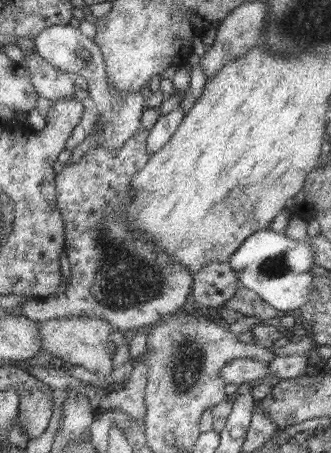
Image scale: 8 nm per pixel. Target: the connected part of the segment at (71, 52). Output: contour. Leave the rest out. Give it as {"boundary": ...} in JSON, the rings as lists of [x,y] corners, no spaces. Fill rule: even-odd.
{"boundary":[[[53,25],[33,37],[33,40],[36,51],[49,64],[52,64],[57,70],[81,76],[87,81],[90,86],[90,97],[95,101],[98,116],[104,120],[104,128],[99,136],[98,144],[113,148],[113,151],[121,149],[141,127],[140,120],[145,110],[143,107],[145,100],[141,92],[119,97],[119,93],[109,83],[109,74],[99,45],[92,38],[85,36],[78,28],[71,25]]]}

